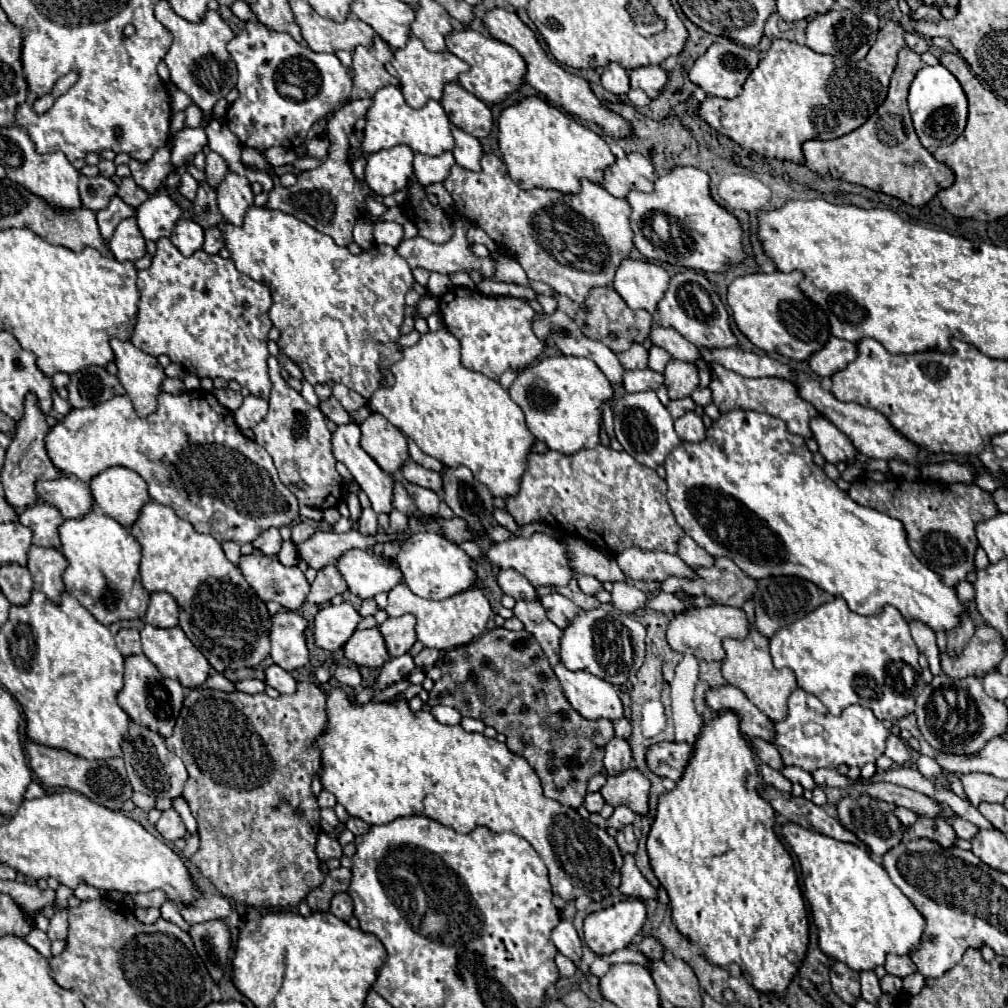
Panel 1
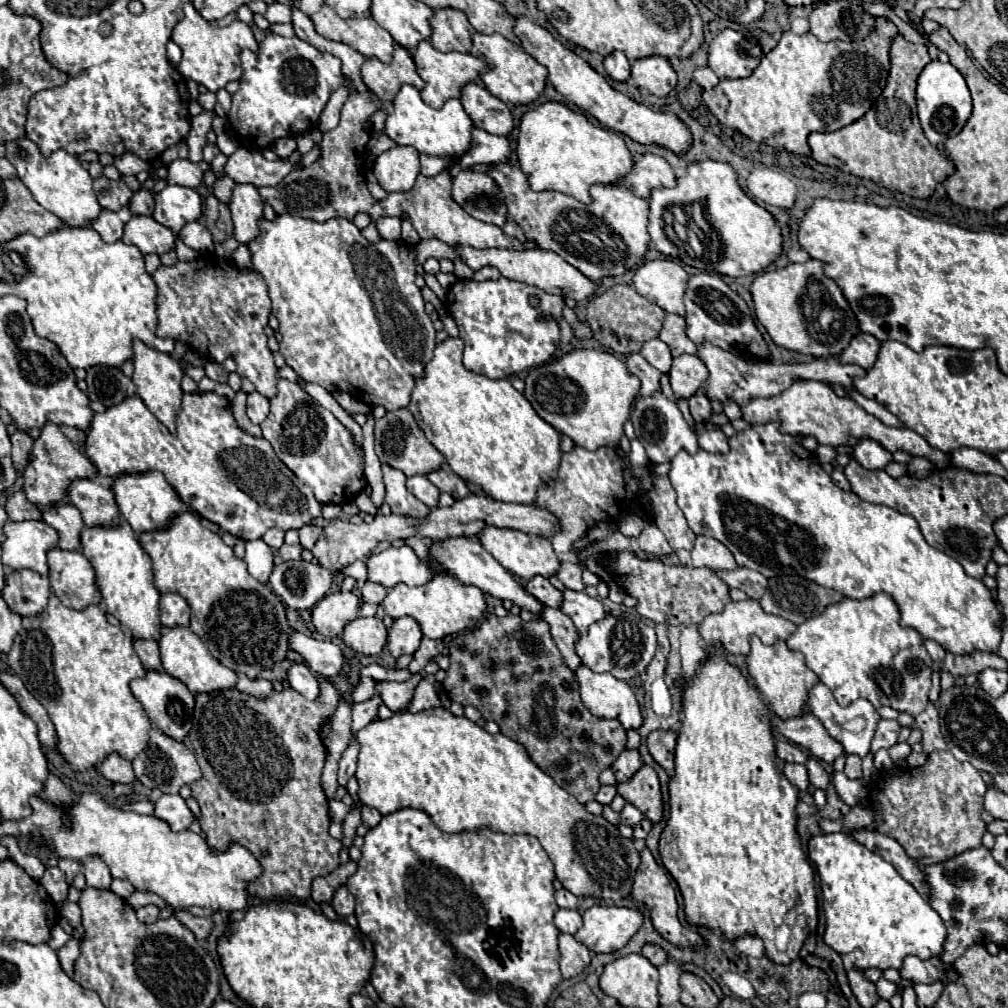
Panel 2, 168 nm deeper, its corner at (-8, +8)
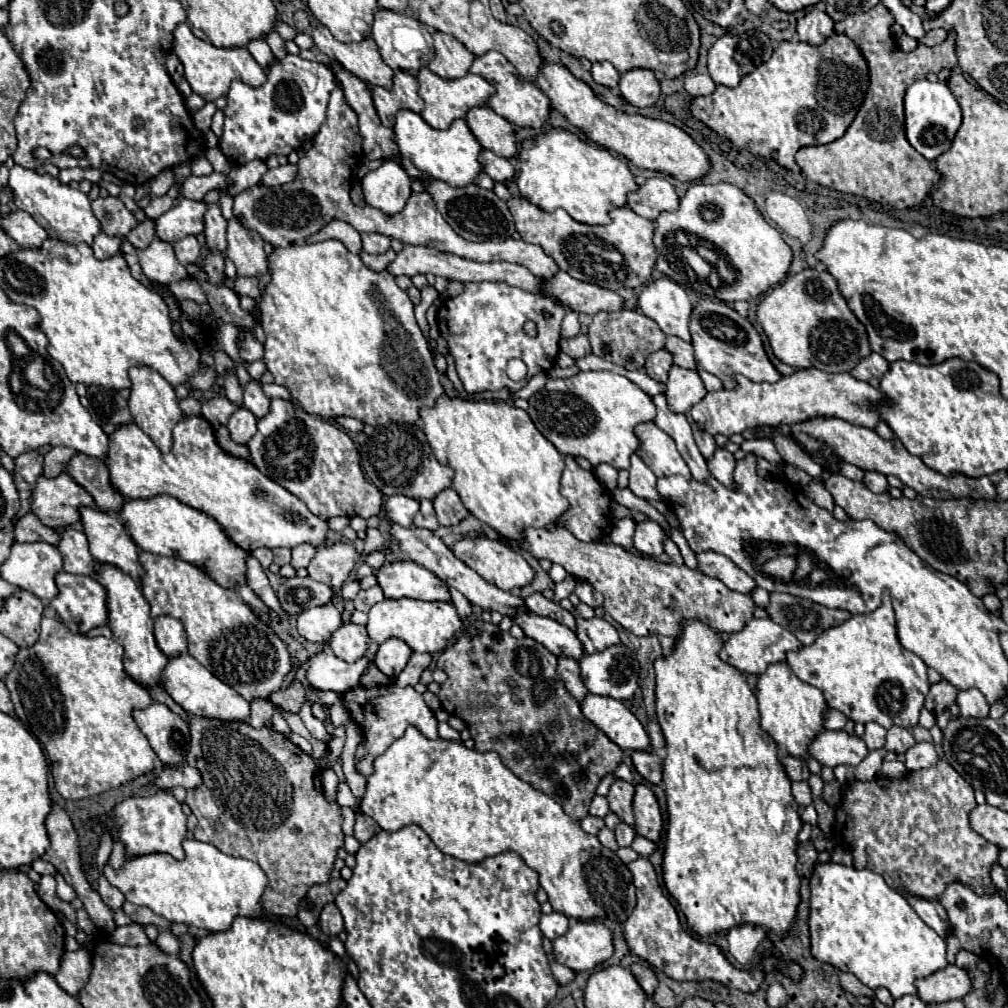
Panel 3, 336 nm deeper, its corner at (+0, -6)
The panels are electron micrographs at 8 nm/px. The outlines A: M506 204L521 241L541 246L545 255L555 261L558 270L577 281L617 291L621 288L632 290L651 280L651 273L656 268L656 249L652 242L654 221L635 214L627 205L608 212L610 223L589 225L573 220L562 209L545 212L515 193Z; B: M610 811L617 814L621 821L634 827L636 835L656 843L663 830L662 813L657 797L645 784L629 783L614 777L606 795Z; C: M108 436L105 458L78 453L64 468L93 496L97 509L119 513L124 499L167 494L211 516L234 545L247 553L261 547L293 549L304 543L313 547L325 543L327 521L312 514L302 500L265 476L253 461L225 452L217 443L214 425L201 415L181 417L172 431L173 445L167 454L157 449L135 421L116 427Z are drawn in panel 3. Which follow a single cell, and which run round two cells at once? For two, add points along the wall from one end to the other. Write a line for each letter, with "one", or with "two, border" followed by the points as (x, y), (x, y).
A: one
B: two, border (635, 785), (631, 800), (634, 826)
C: two, border (103, 459), (102, 462), (108, 472), (110, 485), (124, 498)

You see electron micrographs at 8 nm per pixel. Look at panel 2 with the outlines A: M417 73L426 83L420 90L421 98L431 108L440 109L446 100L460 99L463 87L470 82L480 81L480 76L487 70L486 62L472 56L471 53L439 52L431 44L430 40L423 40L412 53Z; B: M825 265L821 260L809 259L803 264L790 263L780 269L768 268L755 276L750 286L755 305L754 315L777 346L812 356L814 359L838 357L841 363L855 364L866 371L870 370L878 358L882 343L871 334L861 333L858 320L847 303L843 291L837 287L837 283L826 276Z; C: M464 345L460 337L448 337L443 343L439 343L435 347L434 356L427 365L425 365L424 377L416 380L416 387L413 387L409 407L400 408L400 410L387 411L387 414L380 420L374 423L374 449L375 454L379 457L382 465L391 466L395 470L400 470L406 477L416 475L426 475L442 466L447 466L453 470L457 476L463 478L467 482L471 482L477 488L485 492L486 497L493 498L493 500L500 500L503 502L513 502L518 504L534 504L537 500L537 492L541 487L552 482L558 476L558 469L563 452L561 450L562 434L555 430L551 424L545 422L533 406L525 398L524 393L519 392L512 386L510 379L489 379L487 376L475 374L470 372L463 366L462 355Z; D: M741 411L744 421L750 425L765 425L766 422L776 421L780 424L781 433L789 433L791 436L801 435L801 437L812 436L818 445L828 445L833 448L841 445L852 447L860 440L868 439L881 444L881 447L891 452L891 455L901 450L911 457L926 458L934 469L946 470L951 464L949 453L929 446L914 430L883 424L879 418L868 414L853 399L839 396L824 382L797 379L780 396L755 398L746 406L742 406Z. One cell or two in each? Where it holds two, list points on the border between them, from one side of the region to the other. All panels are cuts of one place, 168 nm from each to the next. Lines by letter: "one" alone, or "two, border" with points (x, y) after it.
A: one
B: two, border (862, 333), (858, 333), (838, 357)
C: two, border (408, 407), (424, 435), (444, 455), (446, 465)
D: one

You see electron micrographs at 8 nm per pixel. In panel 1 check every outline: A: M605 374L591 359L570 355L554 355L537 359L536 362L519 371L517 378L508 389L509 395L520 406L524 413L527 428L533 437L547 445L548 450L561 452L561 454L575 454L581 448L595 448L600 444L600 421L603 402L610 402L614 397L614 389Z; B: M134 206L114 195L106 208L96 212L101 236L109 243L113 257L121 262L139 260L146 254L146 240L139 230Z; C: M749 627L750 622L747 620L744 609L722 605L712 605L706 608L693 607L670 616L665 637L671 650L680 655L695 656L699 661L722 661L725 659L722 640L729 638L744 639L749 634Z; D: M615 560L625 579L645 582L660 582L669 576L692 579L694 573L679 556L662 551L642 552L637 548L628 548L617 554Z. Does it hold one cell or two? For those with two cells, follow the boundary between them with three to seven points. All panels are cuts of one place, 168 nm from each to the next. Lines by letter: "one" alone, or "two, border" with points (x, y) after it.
A: one
B: two, border (135, 217), (125, 217), (114, 228), (108, 240)
C: one
D: one

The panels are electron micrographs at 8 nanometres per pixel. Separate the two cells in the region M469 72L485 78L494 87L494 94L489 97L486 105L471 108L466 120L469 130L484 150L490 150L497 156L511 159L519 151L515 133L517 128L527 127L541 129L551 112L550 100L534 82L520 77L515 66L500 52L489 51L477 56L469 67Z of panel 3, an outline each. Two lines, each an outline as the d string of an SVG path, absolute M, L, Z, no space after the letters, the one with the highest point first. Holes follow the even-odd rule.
M489 51L477 56L469 67L469 72L485 78L494 87L494 94L489 97L486 105L494 112L503 116L515 128L527 127L541 129L551 112L550 100L534 82L528 82L520 77L515 66L500 52Z
M487 105L473 107L467 112L464 120L484 150L490 150L502 158L511 159L517 156L517 128L492 108Z

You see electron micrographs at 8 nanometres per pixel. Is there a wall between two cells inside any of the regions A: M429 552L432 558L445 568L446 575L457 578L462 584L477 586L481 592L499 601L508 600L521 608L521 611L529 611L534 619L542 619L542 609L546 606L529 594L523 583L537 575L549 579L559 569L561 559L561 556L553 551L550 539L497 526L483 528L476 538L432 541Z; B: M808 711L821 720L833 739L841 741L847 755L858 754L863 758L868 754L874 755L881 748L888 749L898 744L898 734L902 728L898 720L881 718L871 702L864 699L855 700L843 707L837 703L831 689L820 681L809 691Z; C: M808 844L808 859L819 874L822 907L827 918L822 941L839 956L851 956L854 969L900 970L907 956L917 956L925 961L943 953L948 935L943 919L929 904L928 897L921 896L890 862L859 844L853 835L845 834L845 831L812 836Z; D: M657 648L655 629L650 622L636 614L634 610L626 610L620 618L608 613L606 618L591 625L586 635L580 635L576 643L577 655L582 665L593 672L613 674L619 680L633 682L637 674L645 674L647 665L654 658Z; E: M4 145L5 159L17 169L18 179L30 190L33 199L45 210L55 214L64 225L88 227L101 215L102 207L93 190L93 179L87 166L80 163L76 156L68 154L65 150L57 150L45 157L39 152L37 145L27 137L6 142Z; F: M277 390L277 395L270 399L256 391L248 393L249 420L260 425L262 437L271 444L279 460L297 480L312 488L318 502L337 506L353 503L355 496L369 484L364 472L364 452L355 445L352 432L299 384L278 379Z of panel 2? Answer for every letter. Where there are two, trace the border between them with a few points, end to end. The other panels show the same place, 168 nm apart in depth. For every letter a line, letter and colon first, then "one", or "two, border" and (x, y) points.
A: two, border (476, 537), (513, 576), (523, 582)
B: two, border (880, 717), (876, 722), (875, 731), (868, 750), (869, 753)
C: one
D: one
E: one
F: two, border (270, 399), (268, 413), (260, 424)

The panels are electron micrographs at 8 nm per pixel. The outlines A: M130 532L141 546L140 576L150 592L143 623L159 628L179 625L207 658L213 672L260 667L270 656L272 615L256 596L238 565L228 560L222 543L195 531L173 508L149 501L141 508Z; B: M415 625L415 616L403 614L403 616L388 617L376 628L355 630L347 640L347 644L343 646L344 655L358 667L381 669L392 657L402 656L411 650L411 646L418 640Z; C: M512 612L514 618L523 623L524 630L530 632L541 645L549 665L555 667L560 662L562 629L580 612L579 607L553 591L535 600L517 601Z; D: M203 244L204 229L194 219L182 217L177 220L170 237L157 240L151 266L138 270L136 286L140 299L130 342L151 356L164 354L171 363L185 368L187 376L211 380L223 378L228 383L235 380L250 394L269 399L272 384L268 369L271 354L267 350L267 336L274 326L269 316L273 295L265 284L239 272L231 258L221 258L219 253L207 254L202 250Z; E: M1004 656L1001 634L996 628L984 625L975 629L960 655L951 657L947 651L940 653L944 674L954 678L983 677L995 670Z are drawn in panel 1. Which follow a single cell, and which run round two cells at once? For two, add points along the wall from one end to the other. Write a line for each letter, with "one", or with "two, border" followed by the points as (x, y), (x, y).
A: two, border (150, 593), (153, 591), (166, 591), (174, 599), (178, 605), (178, 624)
B: two, border (378, 626), (386, 649), (391, 657)
C: two, border (539, 598), (546, 616), (562, 628)
D: two, border (170, 237), (170, 241), (185, 255), (201, 249)
E: one

